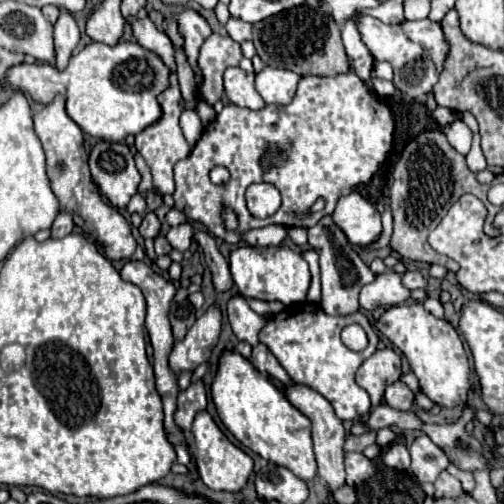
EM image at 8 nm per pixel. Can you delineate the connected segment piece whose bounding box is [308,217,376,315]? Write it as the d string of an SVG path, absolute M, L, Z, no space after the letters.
M322 217L314 227L308 229L308 243L320 251L320 273L322 273L322 299L320 307L326 315L352 315L360 309L358 293L364 285L372 283L376 275L358 257L346 235L336 227L332 217Z

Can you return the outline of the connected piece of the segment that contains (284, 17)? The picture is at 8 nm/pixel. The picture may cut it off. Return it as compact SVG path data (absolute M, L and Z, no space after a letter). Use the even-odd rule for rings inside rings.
M302 5L288 11L282 11L274 17L258 21L252 25L252 43L256 45L258 57L270 67L282 67L294 71L296 75L318 75L334 77L350 71L348 57L340 39L340 29L332 15L324 13L318 5ZM330 55L330 63L326 63Z

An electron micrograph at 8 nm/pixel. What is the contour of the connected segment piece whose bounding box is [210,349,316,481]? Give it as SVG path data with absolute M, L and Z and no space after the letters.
M228 349L222 351L210 391L222 423L244 447L252 449L262 459L288 467L300 479L308 481L316 475L310 421L296 407L292 407L288 397L246 357Z

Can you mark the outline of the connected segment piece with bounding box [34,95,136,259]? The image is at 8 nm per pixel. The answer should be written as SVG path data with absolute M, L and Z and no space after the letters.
M58 95L50 105L42 107L42 111L34 115L34 131L46 153L46 171L50 187L60 201L60 211L70 211L74 225L94 239L104 249L108 259L130 259L136 251L136 239L132 235L130 223L102 199L98 187L92 183L82 131L66 115L64 97Z

